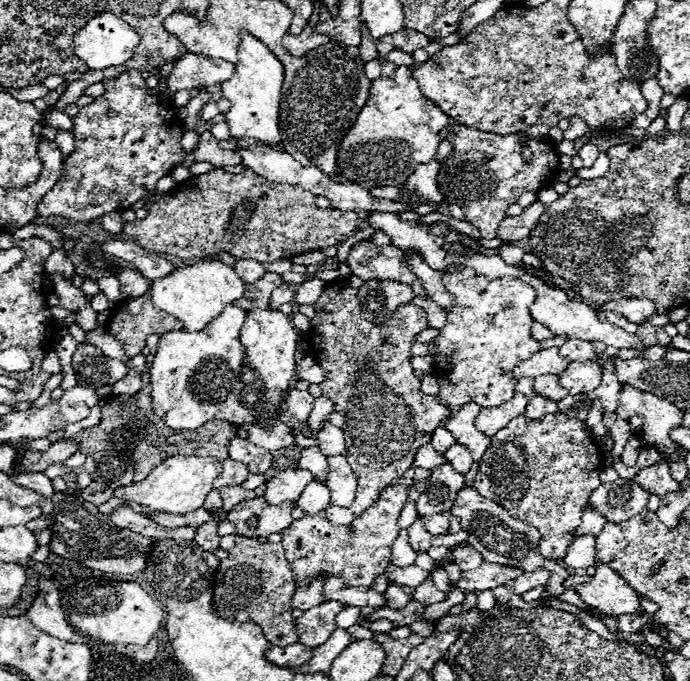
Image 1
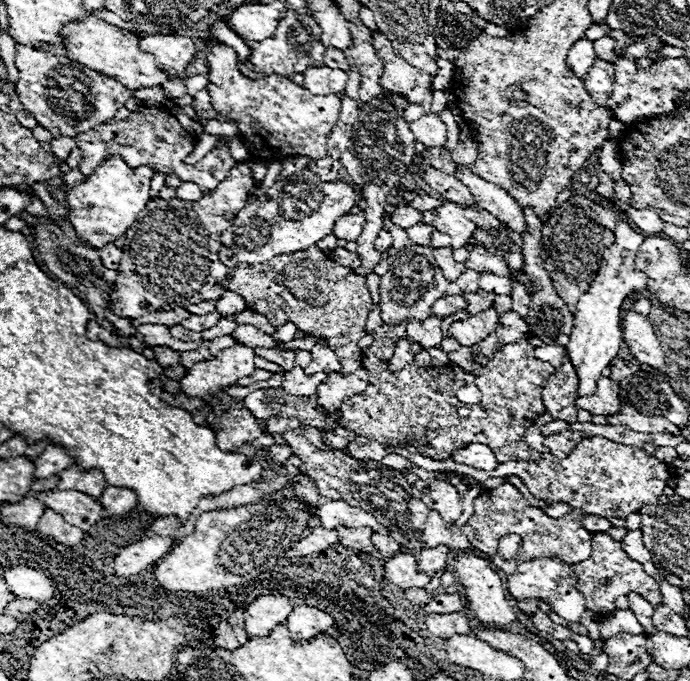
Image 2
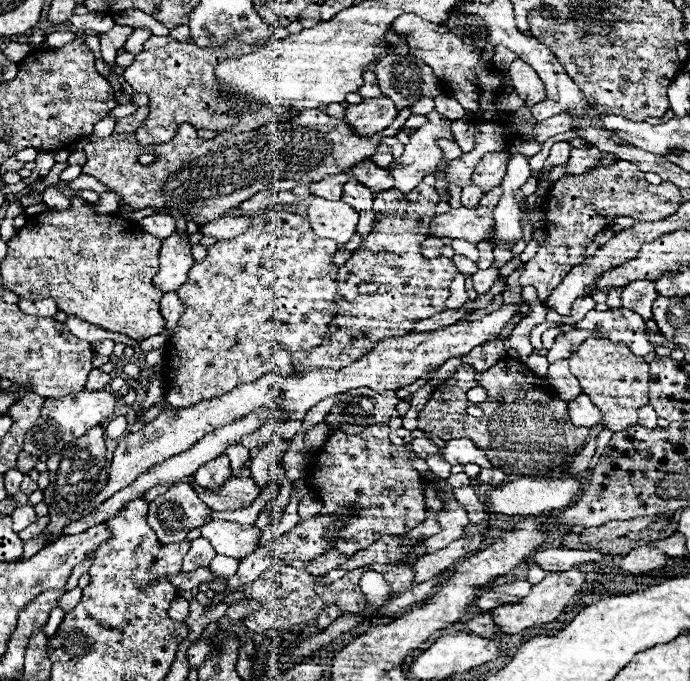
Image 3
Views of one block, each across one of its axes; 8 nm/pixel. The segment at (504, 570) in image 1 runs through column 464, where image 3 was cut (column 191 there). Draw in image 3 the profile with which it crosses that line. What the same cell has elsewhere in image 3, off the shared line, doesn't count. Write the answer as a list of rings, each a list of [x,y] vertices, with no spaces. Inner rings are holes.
[[[208,566],[192,570],[192,572],[180,572],[180,574],[170,574],[170,582],[178,588],[178,590],[196,590],[200,584],[204,582],[214,582],[216,576],[212,574],[212,570]]]

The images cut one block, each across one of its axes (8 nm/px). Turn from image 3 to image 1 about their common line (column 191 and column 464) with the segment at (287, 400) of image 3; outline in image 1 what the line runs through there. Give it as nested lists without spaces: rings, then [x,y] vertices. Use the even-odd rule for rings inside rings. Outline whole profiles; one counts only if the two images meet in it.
[[[476,404],[462,406],[444,424],[444,428],[450,430],[450,434],[456,438],[456,442],[460,442],[462,446],[468,446],[468,450],[472,450],[474,462],[480,462],[486,448],[490,446],[490,438],[484,436],[482,432],[478,432],[474,426],[478,412],[480,412],[480,406],[476,406]]]

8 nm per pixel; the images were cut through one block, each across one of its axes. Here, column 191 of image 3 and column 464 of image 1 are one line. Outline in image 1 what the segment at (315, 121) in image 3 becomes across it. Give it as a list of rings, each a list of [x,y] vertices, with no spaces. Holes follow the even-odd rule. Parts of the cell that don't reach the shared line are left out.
[[[454,122],[442,130],[442,138],[452,142],[452,156],[442,162],[438,172],[438,188],[446,204],[458,204],[466,220],[474,224],[484,238],[496,238],[496,230],[504,220],[504,212],[510,204],[518,202],[522,192],[538,190],[550,184],[560,172],[560,154],[552,140],[534,140],[520,134],[488,134],[464,124]],[[522,148],[532,148],[532,162],[522,162]]]

